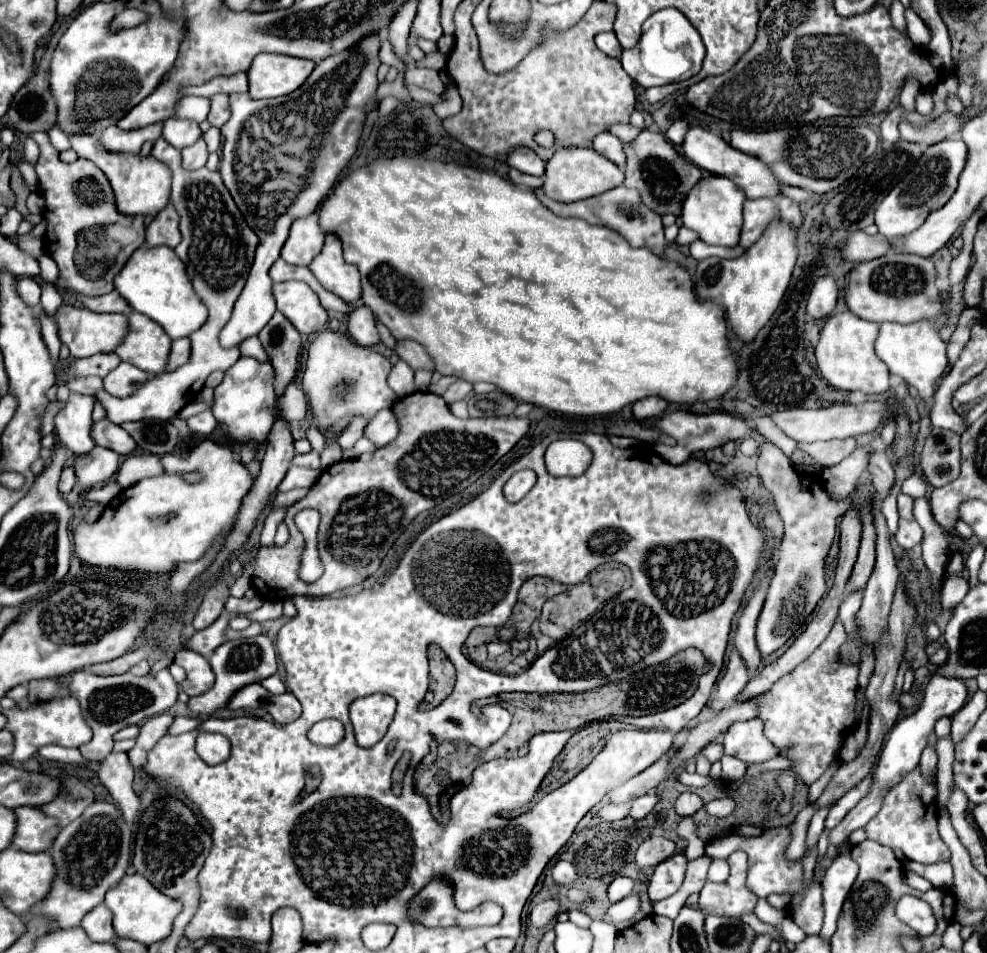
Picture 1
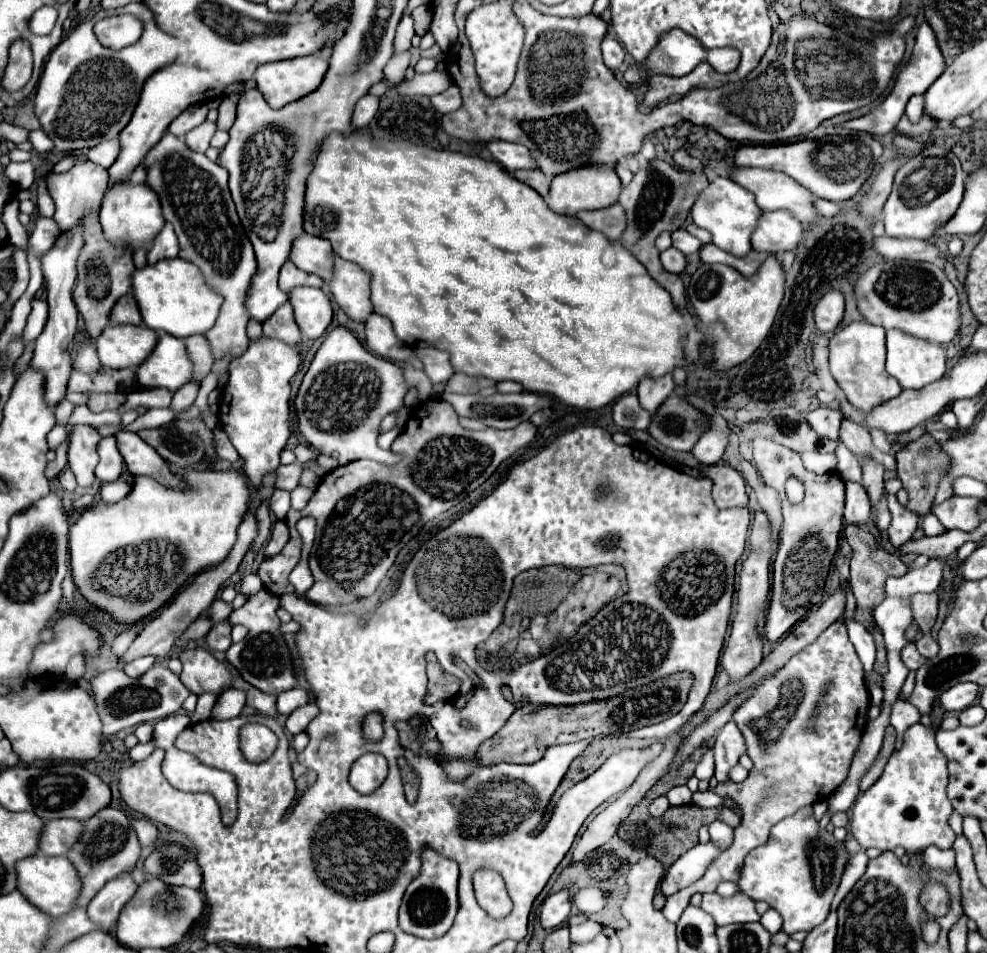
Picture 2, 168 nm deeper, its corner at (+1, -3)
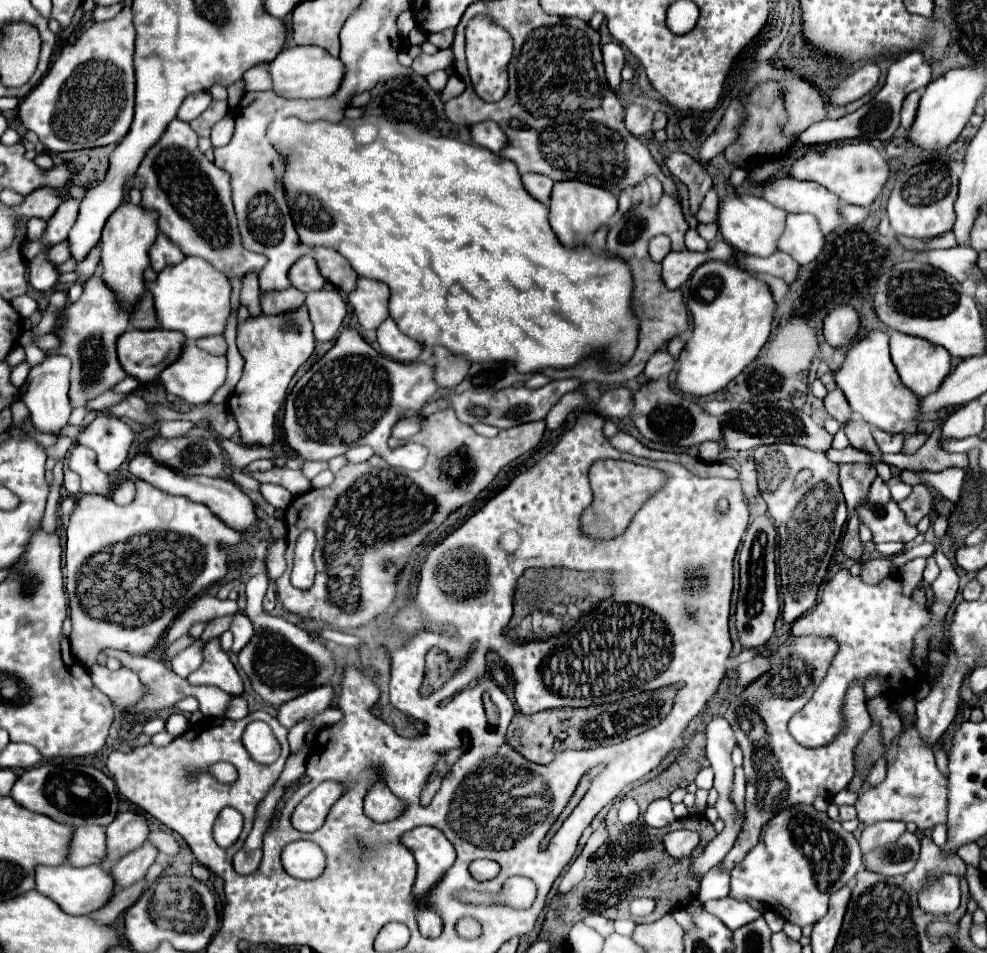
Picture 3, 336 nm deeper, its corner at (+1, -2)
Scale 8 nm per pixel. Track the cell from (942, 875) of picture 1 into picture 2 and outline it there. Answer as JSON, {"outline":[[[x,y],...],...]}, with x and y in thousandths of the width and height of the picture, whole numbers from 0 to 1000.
{"outline":[[[939,889],[935,893],[935,899],[937,899],[937,908],[943,910],[943,912],[964,912],[968,910],[968,893],[966,891],[951,891],[951,889]]]}

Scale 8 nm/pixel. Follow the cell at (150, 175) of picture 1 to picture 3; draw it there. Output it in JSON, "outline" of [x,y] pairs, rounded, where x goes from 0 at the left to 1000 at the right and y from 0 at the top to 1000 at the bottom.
{"outline":[[[127,212],[123,214],[108,231],[102,248],[102,281],[104,281],[104,294],[108,298],[114,298],[117,308],[121,315],[125,315],[127,325],[133,327],[137,315],[141,308],[147,306],[147,294],[145,283],[151,279],[151,260],[155,258],[157,250],[161,246],[159,235],[159,222],[145,218],[143,214]]]}

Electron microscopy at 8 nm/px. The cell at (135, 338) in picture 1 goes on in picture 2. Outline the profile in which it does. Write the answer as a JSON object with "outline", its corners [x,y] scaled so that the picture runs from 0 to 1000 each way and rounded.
{"outline":[[[163,349],[157,368],[151,377],[137,387],[139,400],[145,406],[167,406],[173,410],[183,408],[196,400],[196,383],[189,375],[185,356]]]}

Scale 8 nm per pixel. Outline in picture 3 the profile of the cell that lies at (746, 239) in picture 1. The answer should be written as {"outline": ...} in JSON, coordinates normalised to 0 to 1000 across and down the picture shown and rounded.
{"outline":[[[797,225],[795,241],[787,252],[787,262],[797,264],[810,277],[826,273],[834,260],[834,246],[826,227],[822,225]]]}

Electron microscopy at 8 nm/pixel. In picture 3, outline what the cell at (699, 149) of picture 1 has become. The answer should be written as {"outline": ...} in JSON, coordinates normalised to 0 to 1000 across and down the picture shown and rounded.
{"outline":[[[801,185],[785,187],[773,193],[773,208],[797,222],[824,225],[834,246],[844,243],[852,233],[848,220],[852,210],[826,191],[812,191]]]}

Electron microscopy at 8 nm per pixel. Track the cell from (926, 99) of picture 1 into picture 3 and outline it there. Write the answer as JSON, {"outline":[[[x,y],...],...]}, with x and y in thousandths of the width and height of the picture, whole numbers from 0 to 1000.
{"outline":[[[925,95],[915,106],[912,118],[912,131],[915,134],[920,135],[925,130],[933,100],[934,98],[932,95]]]}

